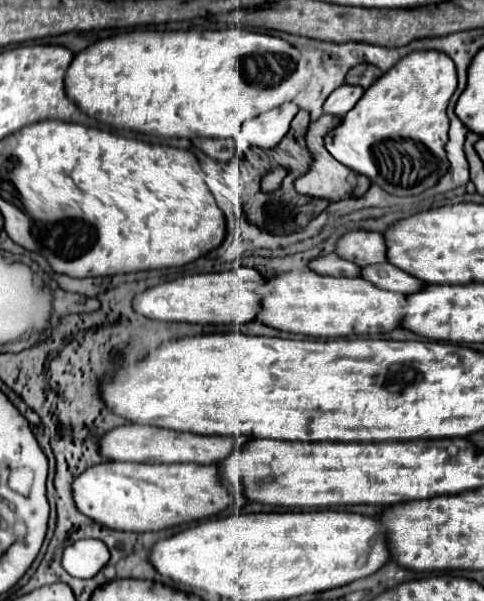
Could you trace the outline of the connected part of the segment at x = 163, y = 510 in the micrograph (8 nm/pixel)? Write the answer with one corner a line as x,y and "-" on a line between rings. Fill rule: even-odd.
104,462
86,468
72,482
72,498
76,508
90,520
112,528
112,530
132,530
132,532
156,532
184,522
194,522
208,518
228,508
230,504
244,504
242,496
236,496
218,480
216,464
136,464
136,462

